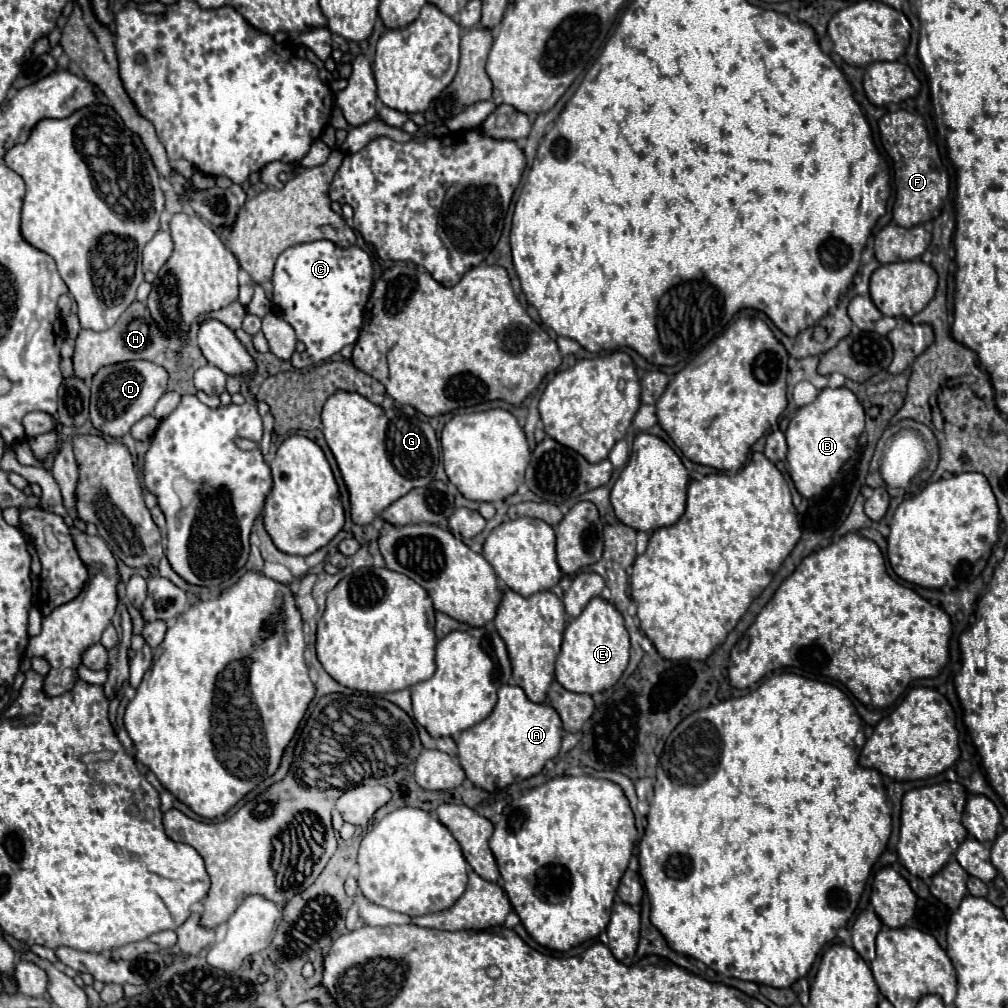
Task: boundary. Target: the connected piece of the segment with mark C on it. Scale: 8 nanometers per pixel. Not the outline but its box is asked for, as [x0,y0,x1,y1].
[273,240,373,368]

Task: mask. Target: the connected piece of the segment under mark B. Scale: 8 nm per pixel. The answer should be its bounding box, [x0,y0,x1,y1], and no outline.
[787,388,865,498]

